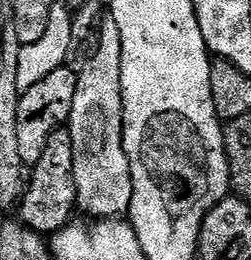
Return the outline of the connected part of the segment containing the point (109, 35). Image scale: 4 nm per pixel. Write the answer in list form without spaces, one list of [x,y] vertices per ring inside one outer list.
[[[111,20],[101,26],[101,43],[92,58],[84,63],[77,76],[75,104],[71,104],[67,131],[69,142],[73,145],[73,175],[77,185],[77,206],[85,209],[96,220],[117,220],[128,215],[133,181],[131,180],[131,164],[129,153],[123,144],[125,121],[123,120],[123,100],[121,99],[121,37],[119,28]]]

